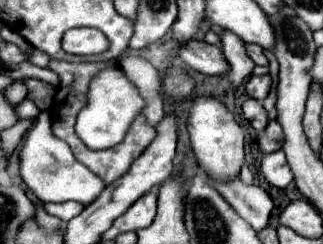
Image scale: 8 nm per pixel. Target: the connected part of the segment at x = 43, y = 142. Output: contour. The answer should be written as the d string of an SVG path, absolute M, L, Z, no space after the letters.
M44 110L38 114L36 124L28 130L26 144L20 152L20 176L28 184L28 188L42 202L80 202L88 206L98 198L98 194L106 188L100 176L90 172L84 164L80 164L70 152L68 144L58 140L50 130L50 114Z

